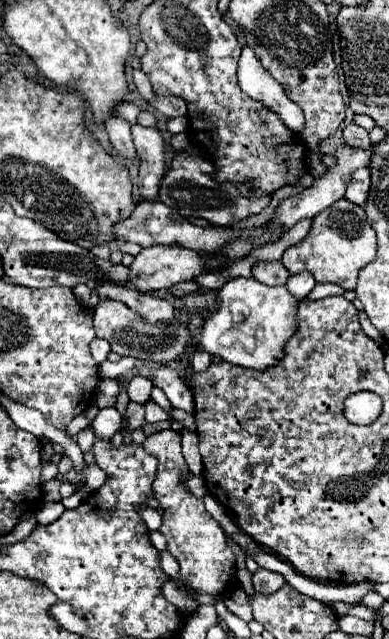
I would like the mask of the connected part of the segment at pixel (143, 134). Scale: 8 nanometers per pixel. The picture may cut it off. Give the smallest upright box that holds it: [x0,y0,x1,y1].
[131,124,167,200]

